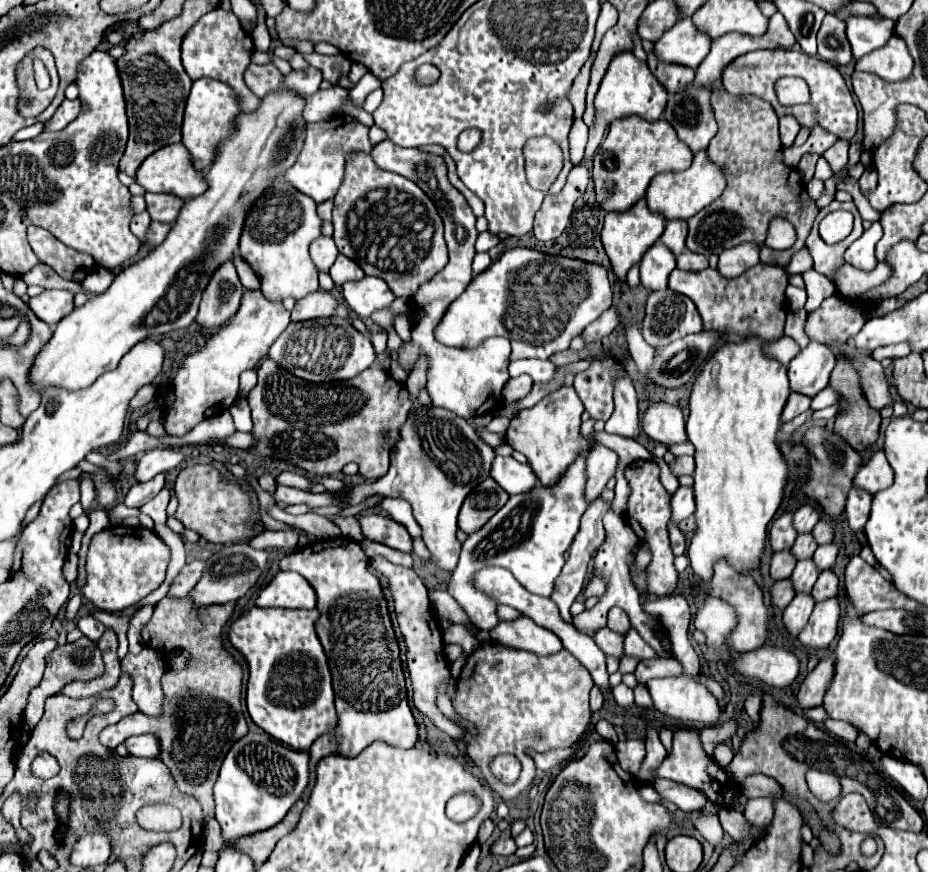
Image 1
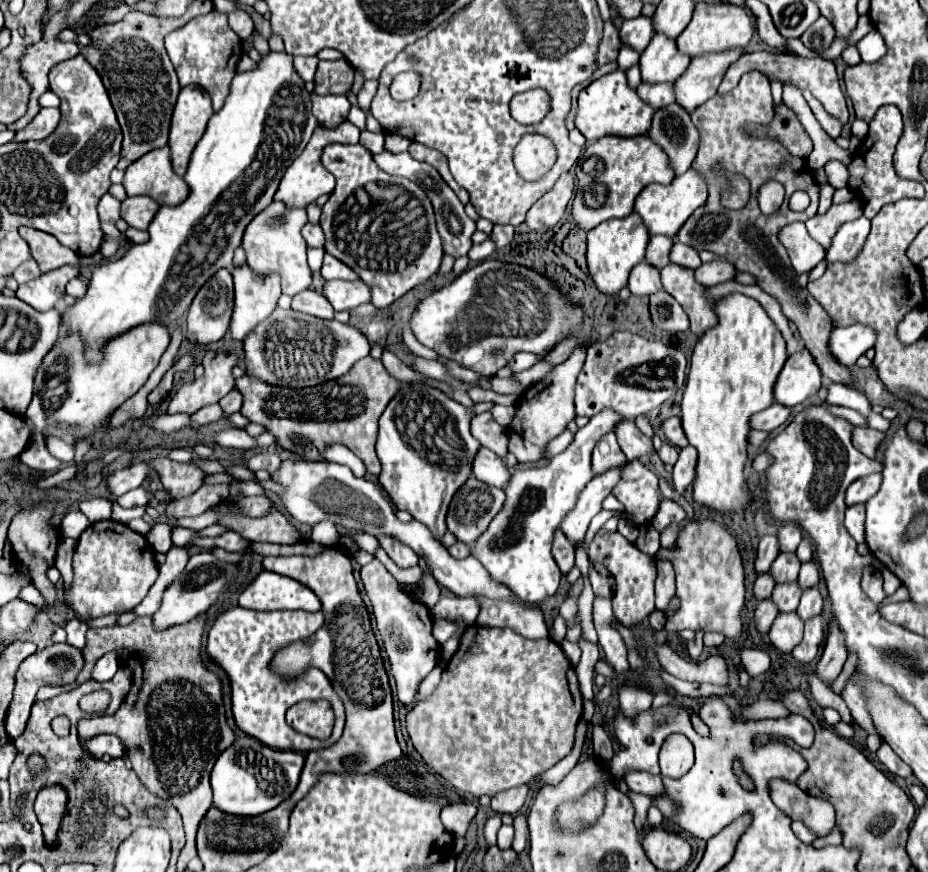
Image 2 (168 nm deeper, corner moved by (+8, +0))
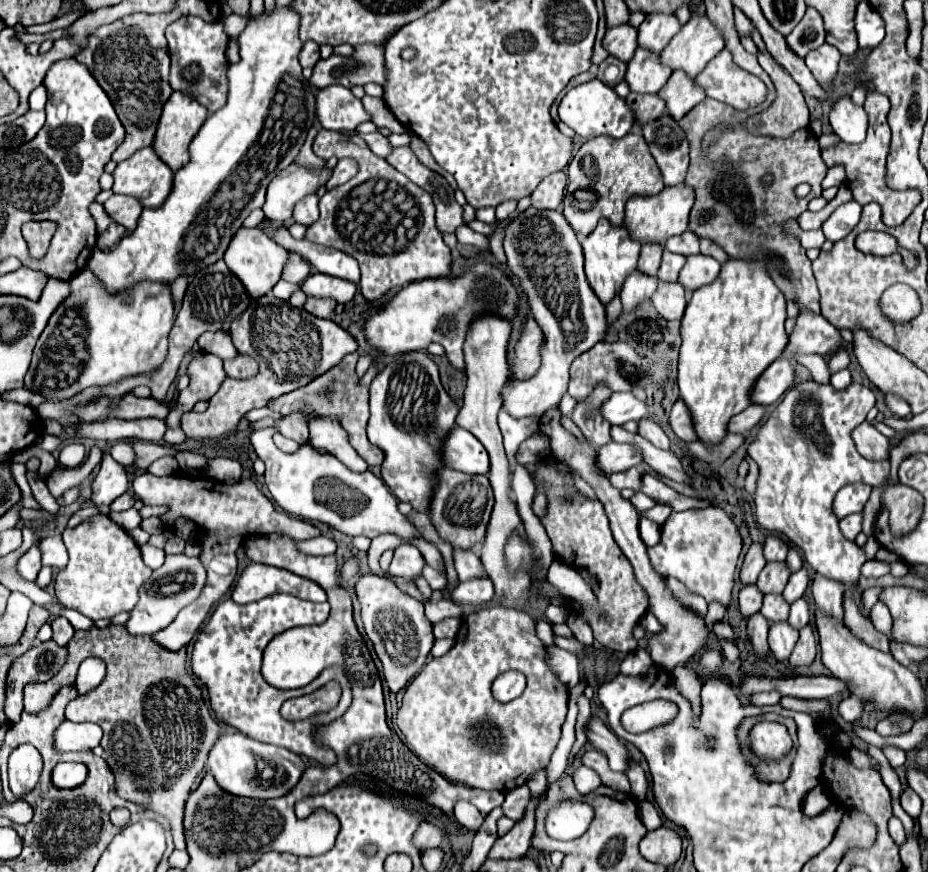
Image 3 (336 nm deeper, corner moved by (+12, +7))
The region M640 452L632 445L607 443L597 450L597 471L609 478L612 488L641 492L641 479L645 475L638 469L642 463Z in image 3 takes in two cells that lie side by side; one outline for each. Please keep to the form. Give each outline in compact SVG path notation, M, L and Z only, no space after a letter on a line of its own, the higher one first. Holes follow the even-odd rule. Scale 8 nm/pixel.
M611 442L598 448L595 464L597 471L609 478L615 473L639 466L642 460L640 452L632 445Z
M631 467L609 477L612 488L616 490L630 489L635 492L641 492L641 479L645 473L637 467Z

